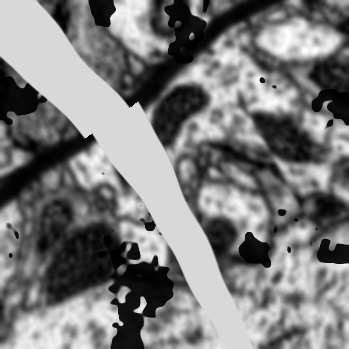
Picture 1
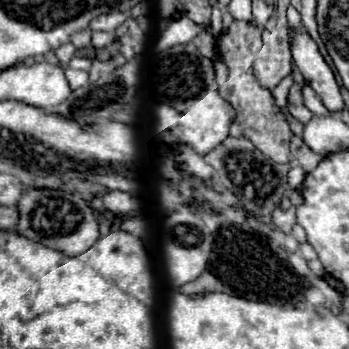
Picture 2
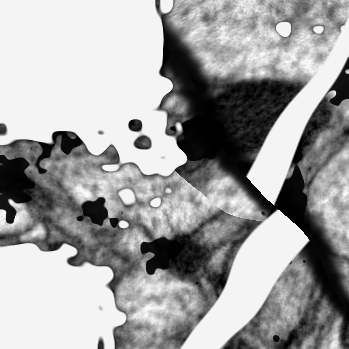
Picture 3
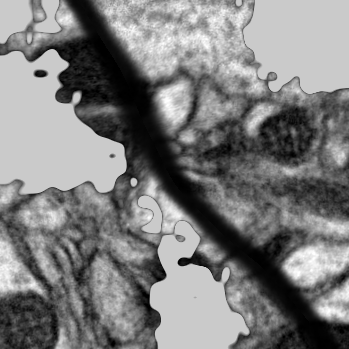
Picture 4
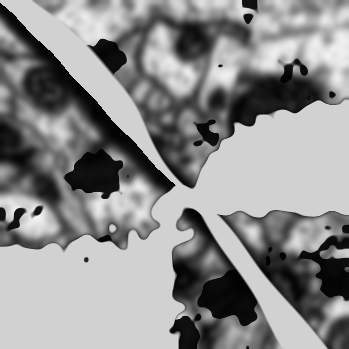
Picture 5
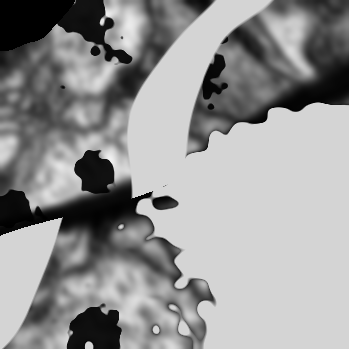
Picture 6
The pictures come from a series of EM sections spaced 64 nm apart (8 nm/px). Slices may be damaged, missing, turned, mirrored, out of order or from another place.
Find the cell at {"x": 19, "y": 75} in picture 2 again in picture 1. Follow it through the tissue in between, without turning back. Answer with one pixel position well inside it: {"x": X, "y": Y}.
{"x": 298, "y": 37}

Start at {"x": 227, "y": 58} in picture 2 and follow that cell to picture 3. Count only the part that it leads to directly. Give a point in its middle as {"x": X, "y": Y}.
{"x": 281, "y": 309}

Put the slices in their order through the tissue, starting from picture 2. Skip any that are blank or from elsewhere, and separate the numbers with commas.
2, 4, 3, 5, 6, 1

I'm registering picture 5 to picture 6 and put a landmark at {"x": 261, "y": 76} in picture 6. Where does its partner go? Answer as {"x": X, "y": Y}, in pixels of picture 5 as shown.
{"x": 257, "y": 336}

